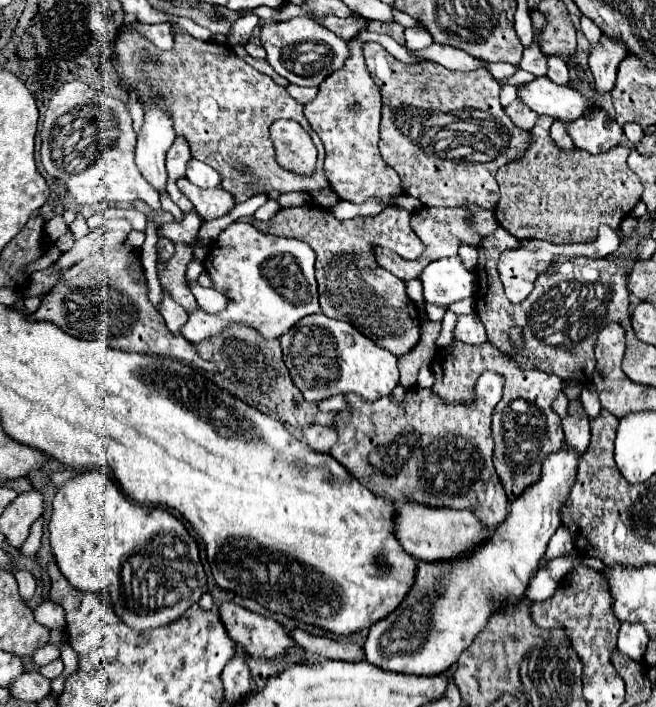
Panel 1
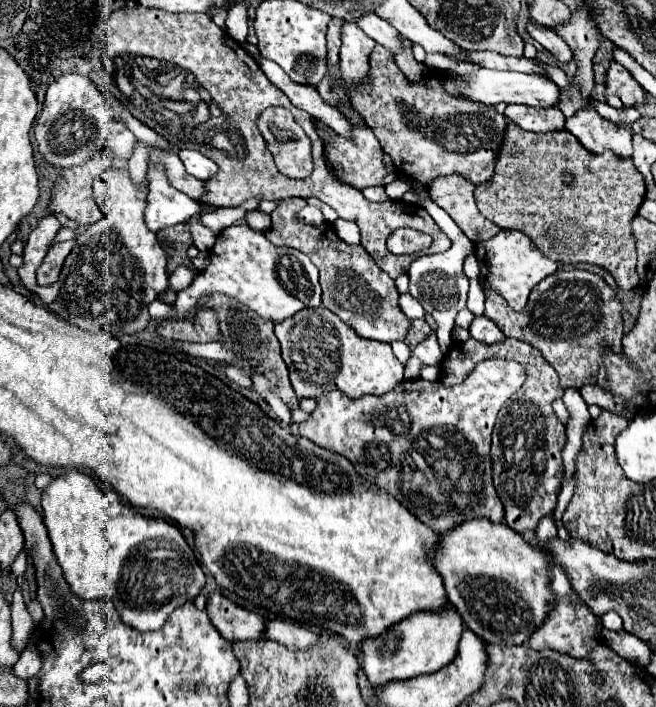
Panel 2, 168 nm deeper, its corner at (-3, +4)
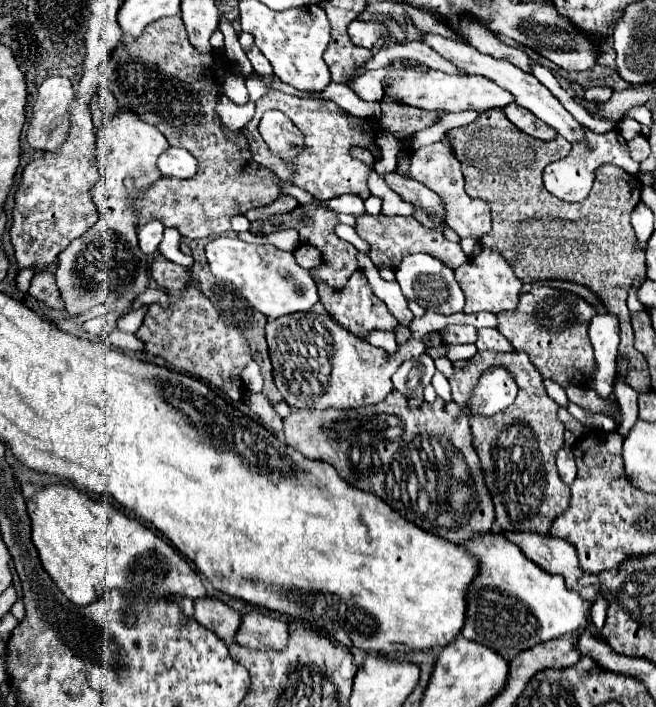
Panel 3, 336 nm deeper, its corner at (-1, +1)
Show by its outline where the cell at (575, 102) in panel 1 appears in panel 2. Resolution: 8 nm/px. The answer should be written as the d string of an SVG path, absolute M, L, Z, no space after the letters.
M480 68L470 74L458 74L454 70L430 70L430 74L436 74L442 78L442 86L446 92L454 96L462 96L470 102L478 102L484 106L496 106L500 102L504 104L526 104L526 106L540 106L550 108L552 102L560 102L560 88L538 74L522 74L522 72L500 72L490 68Z

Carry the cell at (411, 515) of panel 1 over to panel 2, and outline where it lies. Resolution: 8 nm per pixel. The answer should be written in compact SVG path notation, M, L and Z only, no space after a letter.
M474 518L472 522L464 522L464 524L460 524L460 526L456 526L454 530L450 530L448 534L440 536L440 542L438 542L438 544L434 546L434 550L432 550L432 562L434 562L434 566L438 568L440 576L444 578L444 582L446 582L446 592L448 592L448 600L450 600L450 604L456 608L456 612L460 614L464 626L466 626L468 630L472 630L478 638L482 638L482 640L488 642L488 644L502 644L502 646L520 646L520 644L524 644L524 642L534 634L534 630L536 630L538 626L542 626L542 622L548 618L548 612L550 612L552 604L556 602L556 594L554 594L552 588L550 588L550 566L548 566L546 554L540 552L540 548L530 546L530 544L524 540L524 536L522 536L522 534L516 534L512 528L508 528L508 526L504 526L504 524L492 524L492 522L488 522L486 518Z

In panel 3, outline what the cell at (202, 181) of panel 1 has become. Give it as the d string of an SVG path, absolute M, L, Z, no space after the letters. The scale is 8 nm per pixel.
M168 149L158 159L158 169L166 177L190 179L190 177L194 177L196 167L198 167L198 161L194 161L192 153L186 149Z

